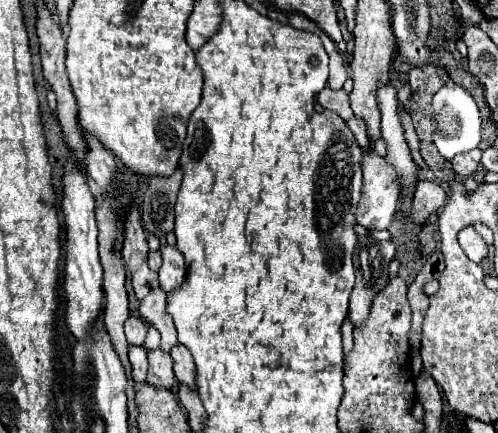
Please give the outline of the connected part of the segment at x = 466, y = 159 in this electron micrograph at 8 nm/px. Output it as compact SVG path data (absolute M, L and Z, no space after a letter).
M478 148L472 152L466 152L466 154L458 154L452 160L452 170L460 176L472 176L480 168L480 156L482 156L482 150L478 150Z

